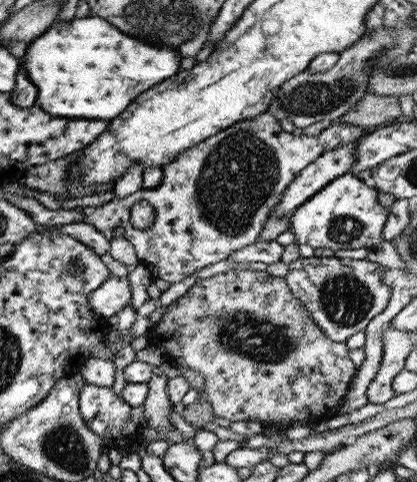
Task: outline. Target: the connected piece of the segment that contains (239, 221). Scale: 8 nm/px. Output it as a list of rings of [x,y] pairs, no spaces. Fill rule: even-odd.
[[[264,113],[238,121],[228,129],[204,139],[204,143],[182,151],[174,161],[162,167],[164,177],[158,187],[141,189],[124,198],[112,198],[102,206],[75,207],[84,212],[82,222],[98,228],[108,241],[118,237],[118,229],[122,237],[129,241],[136,250],[140,263],[152,264],[158,268],[159,278],[170,283],[182,281],[186,276],[198,269],[226,260],[234,251],[256,243],[264,229],[269,213],[281,198],[282,192],[298,175],[326,152],[326,146],[318,136],[294,135],[281,129],[281,123],[274,115]],[[146,200],[154,208],[156,217],[148,229],[136,229],[129,217],[132,207],[139,201]]]

